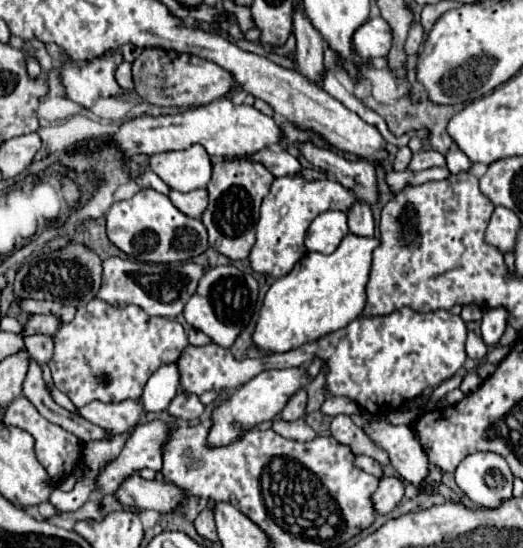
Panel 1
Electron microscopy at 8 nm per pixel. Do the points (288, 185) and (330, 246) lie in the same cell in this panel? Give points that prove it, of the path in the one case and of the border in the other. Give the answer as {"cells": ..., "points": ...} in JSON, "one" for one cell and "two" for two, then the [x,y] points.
{"cells":"two","points":[[308,251],[304,239],[311,222],[319,214],[323,214],[323,212],[340,210],[346,213]]}

